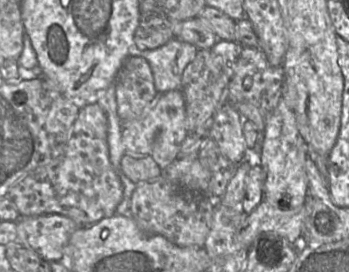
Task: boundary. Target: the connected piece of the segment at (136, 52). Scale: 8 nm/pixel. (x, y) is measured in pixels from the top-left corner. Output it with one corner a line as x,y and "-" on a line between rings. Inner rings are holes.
176,37
152,50
132,47
129,56
145,58
152,70
155,89
158,94
180,89
185,67
192,62
198,49

